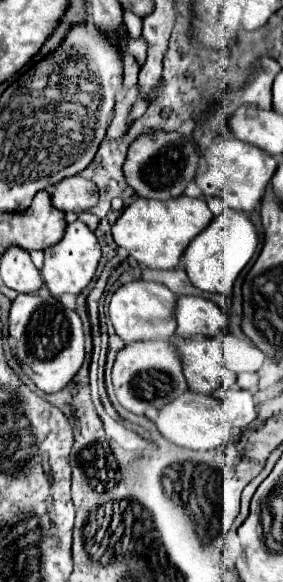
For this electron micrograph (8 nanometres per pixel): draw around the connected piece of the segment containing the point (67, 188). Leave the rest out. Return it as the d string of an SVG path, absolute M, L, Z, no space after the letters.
M72 176L52 186L50 192L54 208L62 212L84 212L98 202L98 188L82 176Z

